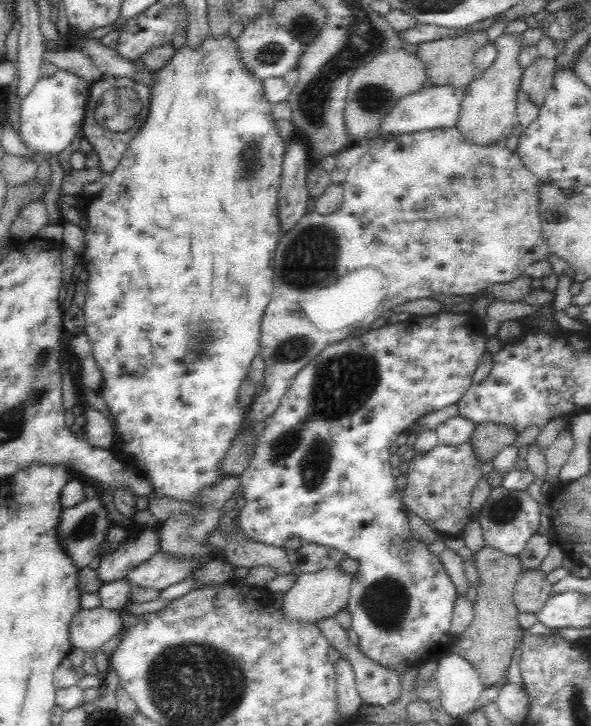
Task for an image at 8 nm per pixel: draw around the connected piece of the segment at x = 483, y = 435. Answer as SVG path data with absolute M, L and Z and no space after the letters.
M480 424L476 426L469 440L471 451L481 464L492 462L504 448L513 444L518 436L513 428L499 424Z

